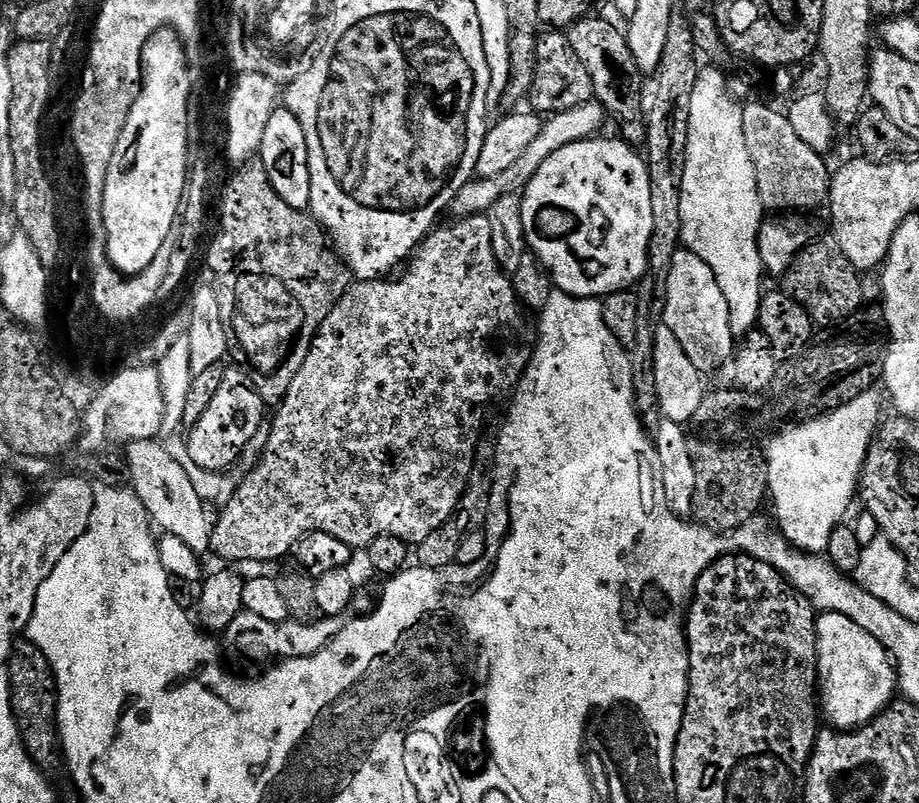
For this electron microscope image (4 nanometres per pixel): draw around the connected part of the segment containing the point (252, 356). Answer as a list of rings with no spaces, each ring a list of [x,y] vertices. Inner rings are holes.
[[[252,278],[244,283],[248,284],[242,286],[240,284],[238,288],[238,299],[234,304],[236,313],[232,316],[232,324],[230,320],[235,343],[236,340],[240,343],[241,350],[248,355],[249,362],[262,372],[260,374],[276,372],[282,366],[284,359],[292,353],[292,345],[296,343],[300,331],[304,329],[304,311],[298,298],[294,298],[292,292],[271,278]]]

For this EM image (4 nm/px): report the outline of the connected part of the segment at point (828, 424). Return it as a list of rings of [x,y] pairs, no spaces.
[[[863,392],[846,406],[830,411],[824,416],[811,417],[795,424],[787,425],[786,431],[775,436],[770,451],[765,451],[767,484],[769,497],[775,501],[774,508],[778,524],[787,540],[796,547],[814,554],[825,553],[829,546],[830,534],[845,520],[844,516],[859,493],[861,474],[865,458],[872,447],[872,441],[879,431],[884,414],[882,404],[876,394]]]

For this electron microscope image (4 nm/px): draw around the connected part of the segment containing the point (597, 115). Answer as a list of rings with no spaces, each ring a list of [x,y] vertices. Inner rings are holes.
[[[596,99],[574,106],[565,112],[551,113],[543,121],[538,138],[534,138],[534,142],[530,142],[530,146],[526,146],[526,150],[518,158],[518,162],[514,162],[514,166],[510,166],[502,174],[496,174],[486,180],[473,178],[463,186],[462,190],[458,191],[458,194],[454,194],[454,202],[450,202],[447,211],[451,215],[454,214],[453,217],[456,220],[465,220],[471,216],[483,216],[491,213],[491,208],[503,196],[514,195],[513,197],[515,197],[517,194],[523,193],[525,186],[532,181],[534,174],[538,174],[538,170],[546,162],[546,158],[550,158],[550,154],[562,150],[562,146],[570,146],[574,142],[599,137],[603,133],[600,131],[604,128],[604,119],[606,119],[606,113]]]

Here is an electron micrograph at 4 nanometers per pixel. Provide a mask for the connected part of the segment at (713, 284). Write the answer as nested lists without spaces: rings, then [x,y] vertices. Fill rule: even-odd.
[[[679,250],[674,254],[673,266],[670,267],[669,282],[666,287],[666,310],[663,327],[674,330],[674,338],[682,342],[686,358],[702,374],[716,372],[734,356],[734,339],[730,328],[730,307],[727,306],[726,294],[714,278],[714,270],[698,258],[698,254]]]

